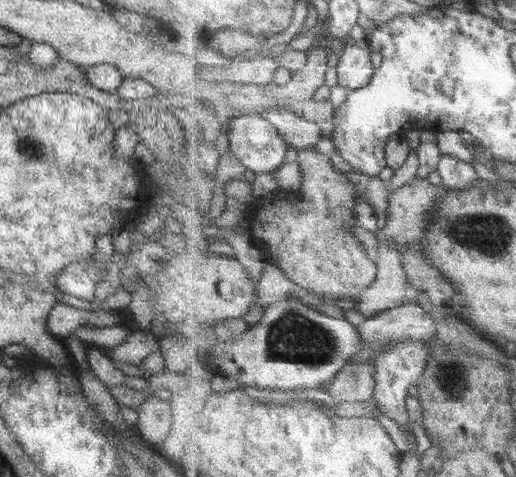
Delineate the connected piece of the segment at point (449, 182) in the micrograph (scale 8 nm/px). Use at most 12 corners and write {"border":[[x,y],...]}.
{"border":[[447,154],[437,170],[456,192],[480,182],[471,163]]}

